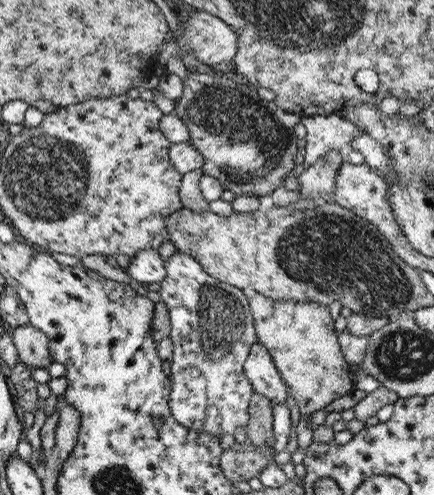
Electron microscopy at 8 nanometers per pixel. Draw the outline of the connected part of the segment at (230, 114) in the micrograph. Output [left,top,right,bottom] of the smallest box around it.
[171,70,300,198]

